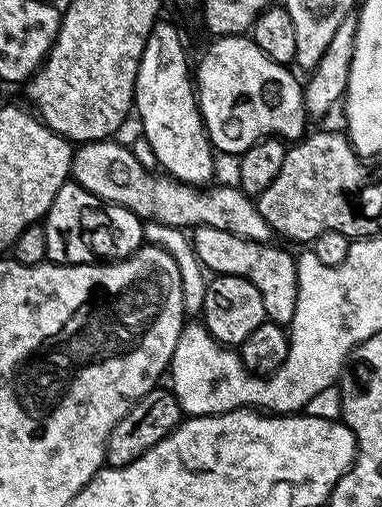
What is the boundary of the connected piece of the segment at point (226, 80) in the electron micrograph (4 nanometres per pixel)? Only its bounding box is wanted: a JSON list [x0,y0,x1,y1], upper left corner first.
[195,35,306,156]

